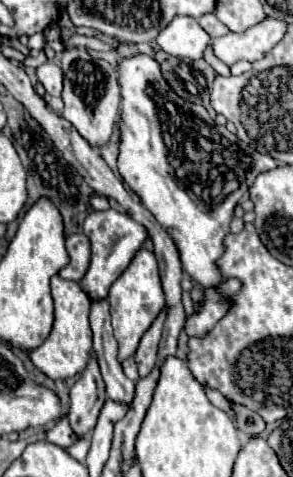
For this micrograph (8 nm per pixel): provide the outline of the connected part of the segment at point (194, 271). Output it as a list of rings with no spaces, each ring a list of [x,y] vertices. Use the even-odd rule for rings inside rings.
[[[145,53],[121,57],[117,63],[117,75],[121,85],[121,115],[117,121],[117,169],[125,185],[141,199],[141,203],[155,215],[161,227],[171,235],[175,247],[179,249],[183,271],[197,285],[201,285],[203,299],[199,303],[199,309],[191,317],[187,317],[183,331],[187,333],[187,337],[205,337],[231,307],[231,295],[219,291],[219,285],[225,283],[225,277],[217,267],[217,259],[225,253],[223,239],[229,233],[233,209],[239,199],[249,191],[255,177],[277,167],[277,161],[271,155],[261,155],[257,149],[249,147],[247,143],[241,143],[241,139],[229,133],[227,127],[217,125],[203,105],[195,105],[179,97],[163,79],[161,65],[155,57]]]

